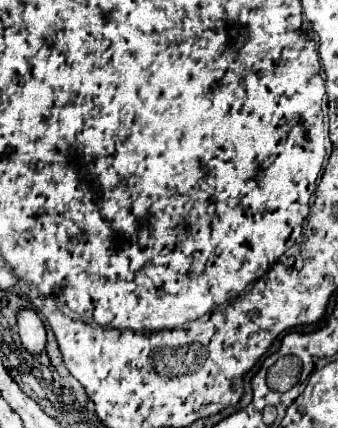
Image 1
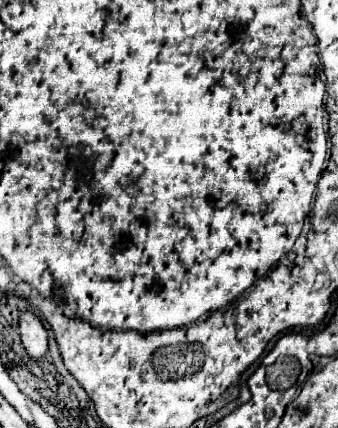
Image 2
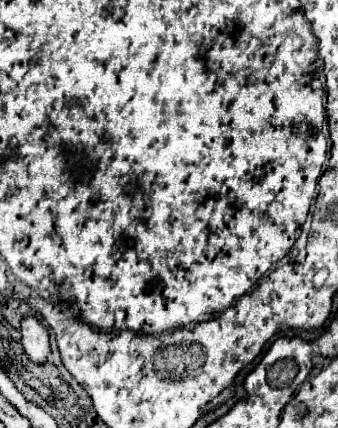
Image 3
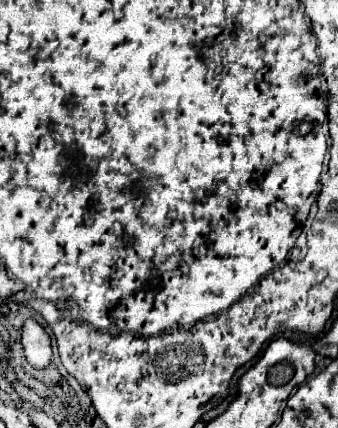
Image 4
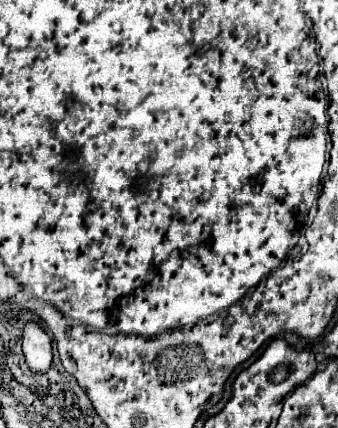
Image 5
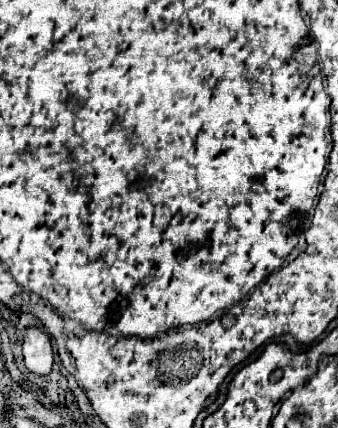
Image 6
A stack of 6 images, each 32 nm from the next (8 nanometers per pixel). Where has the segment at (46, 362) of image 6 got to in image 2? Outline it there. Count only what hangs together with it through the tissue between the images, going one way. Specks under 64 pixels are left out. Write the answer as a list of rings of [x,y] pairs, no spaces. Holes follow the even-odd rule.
[[[26,312],[20,316],[20,336],[22,344],[32,360],[42,360],[48,354],[48,332],[38,320],[38,316]]]

